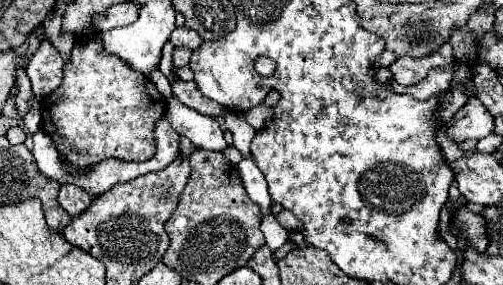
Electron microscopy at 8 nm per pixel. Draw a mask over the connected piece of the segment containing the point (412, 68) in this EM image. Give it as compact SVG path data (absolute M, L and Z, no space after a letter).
M445 43L435 53L421 57L421 59L413 59L409 55L403 55L389 69L391 69L393 77L397 79L397 83L415 85L427 77L429 69L433 69L437 65L447 65L451 61L453 61L451 59L451 47L449 47L449 43Z

